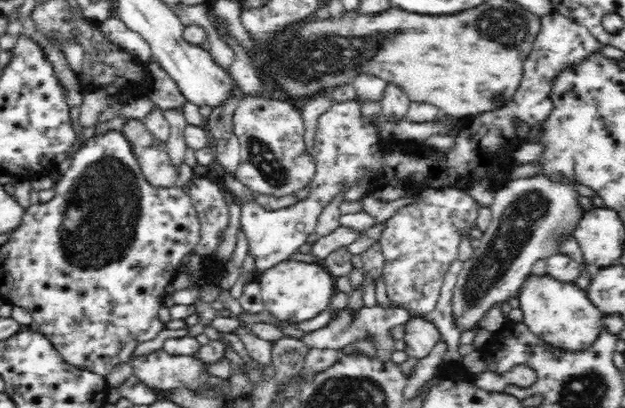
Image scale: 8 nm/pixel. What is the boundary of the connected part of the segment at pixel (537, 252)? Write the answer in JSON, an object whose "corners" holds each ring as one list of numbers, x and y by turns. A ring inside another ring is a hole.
{"corners":[[542,176,502,181,495,190,492,210,492,220,485,232,479,238,479,246,475,246,471,256,463,260,461,271,451,294,451,318,453,326,459,332,471,332,479,329,483,316,499,302,515,296,518,286,529,274,531,266,537,259,544,259,554,252,554,240,563,232,573,232,574,222,578,219,581,207,577,206,578,194,573,184,549,182]]}

